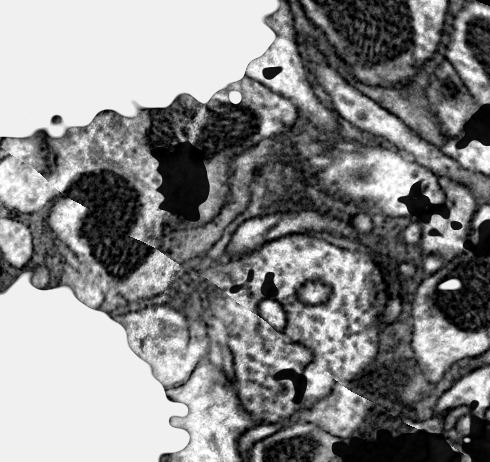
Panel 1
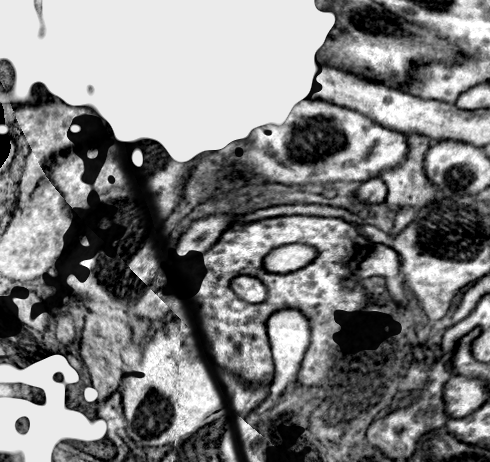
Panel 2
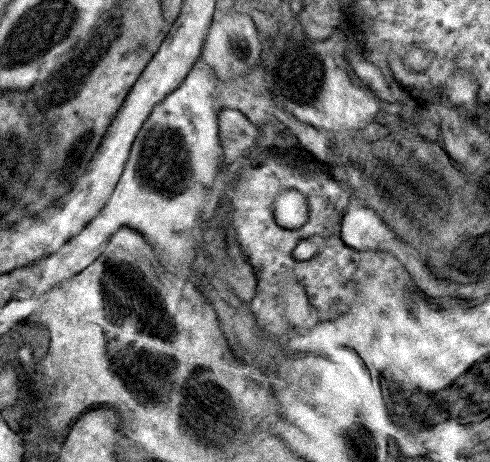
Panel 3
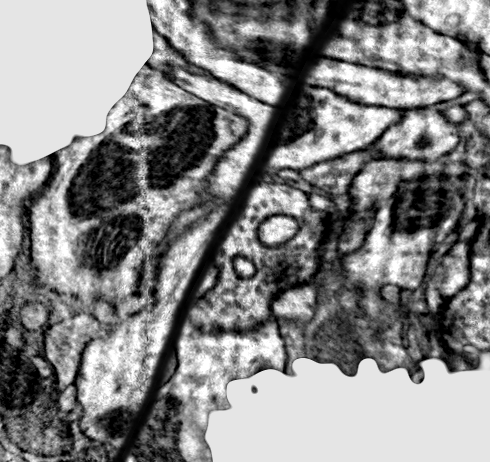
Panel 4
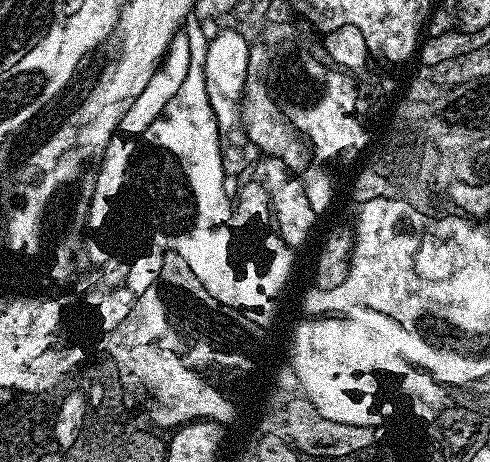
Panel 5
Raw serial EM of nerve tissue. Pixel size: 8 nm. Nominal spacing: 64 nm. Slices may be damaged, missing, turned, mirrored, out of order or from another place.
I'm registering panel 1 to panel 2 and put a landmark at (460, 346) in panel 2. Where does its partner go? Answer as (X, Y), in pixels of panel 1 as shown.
(444, 416)

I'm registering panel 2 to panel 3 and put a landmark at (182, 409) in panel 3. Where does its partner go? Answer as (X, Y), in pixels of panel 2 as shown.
(122, 203)

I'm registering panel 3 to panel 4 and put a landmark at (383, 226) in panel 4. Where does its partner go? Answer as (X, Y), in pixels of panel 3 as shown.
(313, 117)

